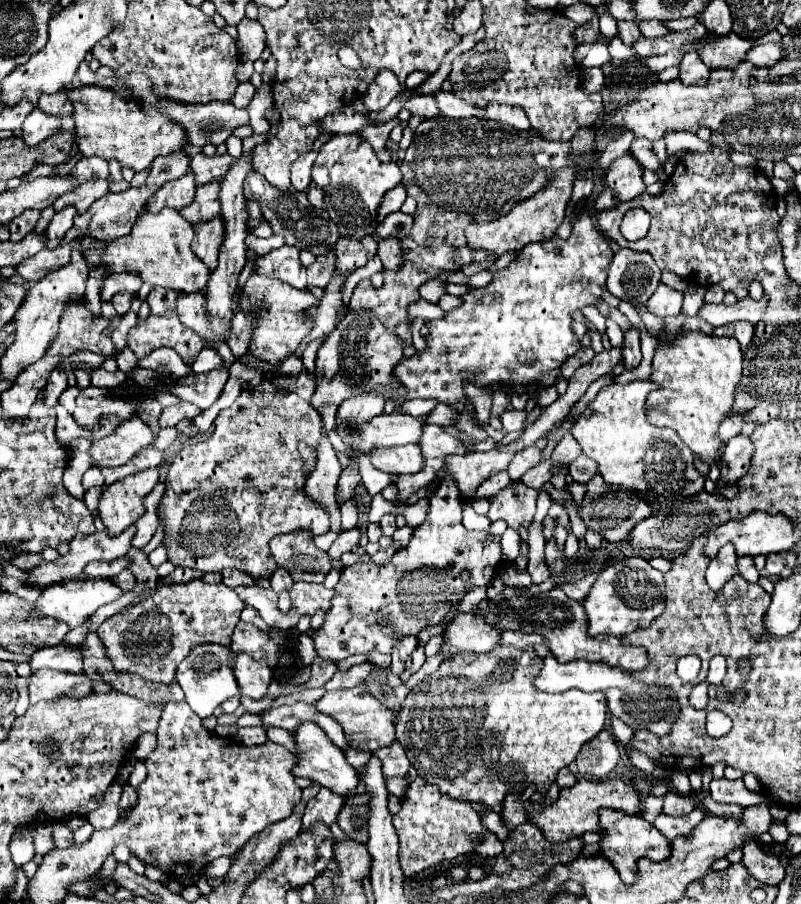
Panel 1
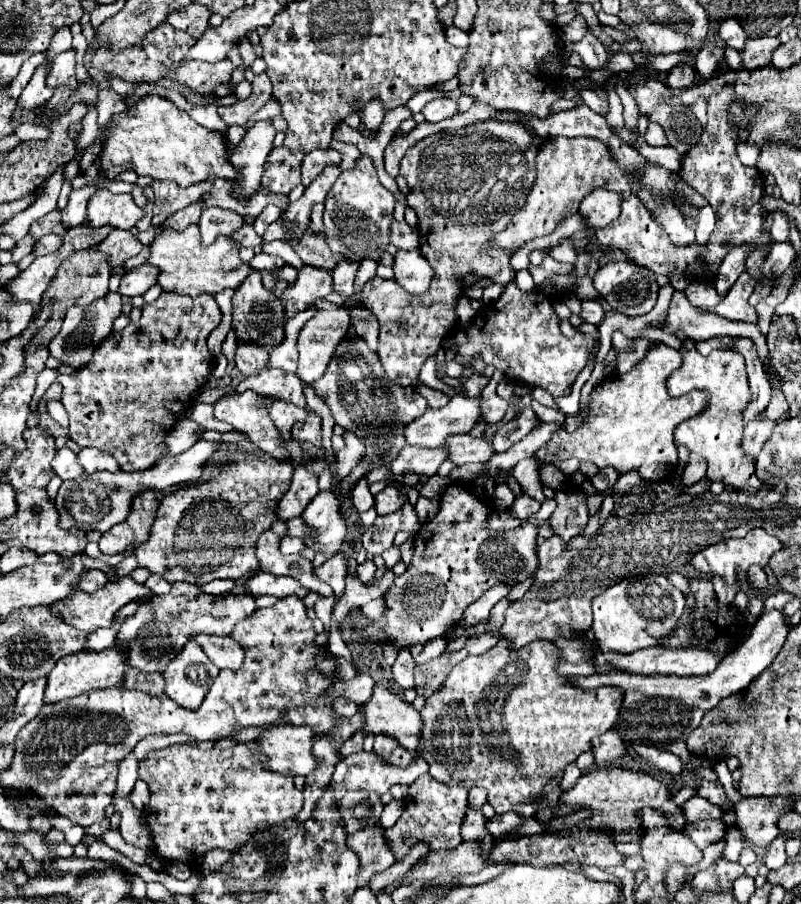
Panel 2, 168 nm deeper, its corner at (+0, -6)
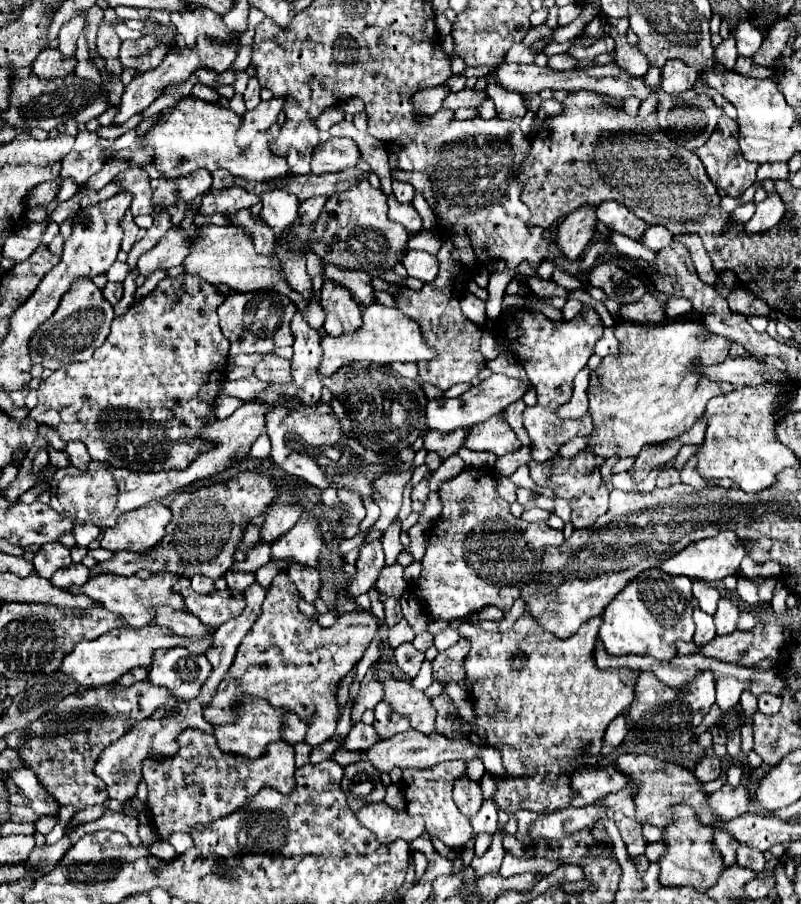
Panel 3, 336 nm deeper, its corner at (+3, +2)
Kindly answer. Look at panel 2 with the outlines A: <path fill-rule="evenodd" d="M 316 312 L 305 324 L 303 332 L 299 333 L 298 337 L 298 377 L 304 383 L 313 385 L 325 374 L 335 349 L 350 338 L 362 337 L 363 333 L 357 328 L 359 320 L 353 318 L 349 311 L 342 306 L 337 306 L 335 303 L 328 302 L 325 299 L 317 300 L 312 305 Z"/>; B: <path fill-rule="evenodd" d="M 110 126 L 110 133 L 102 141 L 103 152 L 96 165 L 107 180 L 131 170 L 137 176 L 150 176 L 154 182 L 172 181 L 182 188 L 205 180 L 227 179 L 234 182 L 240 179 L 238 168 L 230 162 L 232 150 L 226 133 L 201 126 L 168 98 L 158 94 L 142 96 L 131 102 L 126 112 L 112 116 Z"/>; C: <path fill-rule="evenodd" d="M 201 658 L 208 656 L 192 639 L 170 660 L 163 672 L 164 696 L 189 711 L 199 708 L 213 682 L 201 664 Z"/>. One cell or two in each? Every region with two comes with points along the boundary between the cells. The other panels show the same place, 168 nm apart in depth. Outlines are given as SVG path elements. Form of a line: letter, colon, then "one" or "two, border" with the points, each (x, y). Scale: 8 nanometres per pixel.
A: one
B: one
C: one

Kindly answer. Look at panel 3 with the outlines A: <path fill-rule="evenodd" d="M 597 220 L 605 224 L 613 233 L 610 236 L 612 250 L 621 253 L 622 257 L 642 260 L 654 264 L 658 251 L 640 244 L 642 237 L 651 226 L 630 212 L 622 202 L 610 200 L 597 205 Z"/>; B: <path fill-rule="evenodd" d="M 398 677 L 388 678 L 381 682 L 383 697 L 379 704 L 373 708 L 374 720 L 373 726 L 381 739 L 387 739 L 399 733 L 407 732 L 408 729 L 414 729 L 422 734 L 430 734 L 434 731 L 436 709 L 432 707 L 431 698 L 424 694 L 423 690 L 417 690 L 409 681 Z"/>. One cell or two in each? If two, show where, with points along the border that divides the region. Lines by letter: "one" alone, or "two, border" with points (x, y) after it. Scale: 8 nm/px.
A: two, border (613, 233), (619, 232), (640, 242)
B: two, border (381, 701), (384, 701), (398, 714), (405, 716), (411, 728)

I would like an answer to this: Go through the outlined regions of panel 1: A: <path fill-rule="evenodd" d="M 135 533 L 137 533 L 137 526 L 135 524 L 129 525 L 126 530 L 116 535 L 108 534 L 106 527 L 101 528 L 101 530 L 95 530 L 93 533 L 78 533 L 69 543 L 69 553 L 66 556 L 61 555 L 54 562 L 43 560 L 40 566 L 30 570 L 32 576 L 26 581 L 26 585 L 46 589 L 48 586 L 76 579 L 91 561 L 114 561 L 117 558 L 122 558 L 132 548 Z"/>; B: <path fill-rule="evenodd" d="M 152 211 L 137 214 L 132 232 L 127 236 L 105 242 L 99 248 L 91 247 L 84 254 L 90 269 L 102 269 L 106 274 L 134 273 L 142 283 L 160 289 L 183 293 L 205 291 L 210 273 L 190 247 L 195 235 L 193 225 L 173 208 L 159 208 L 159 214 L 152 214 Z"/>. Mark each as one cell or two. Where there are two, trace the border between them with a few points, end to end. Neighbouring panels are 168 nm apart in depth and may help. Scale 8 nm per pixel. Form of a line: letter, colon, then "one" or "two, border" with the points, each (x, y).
A: one
B: one

